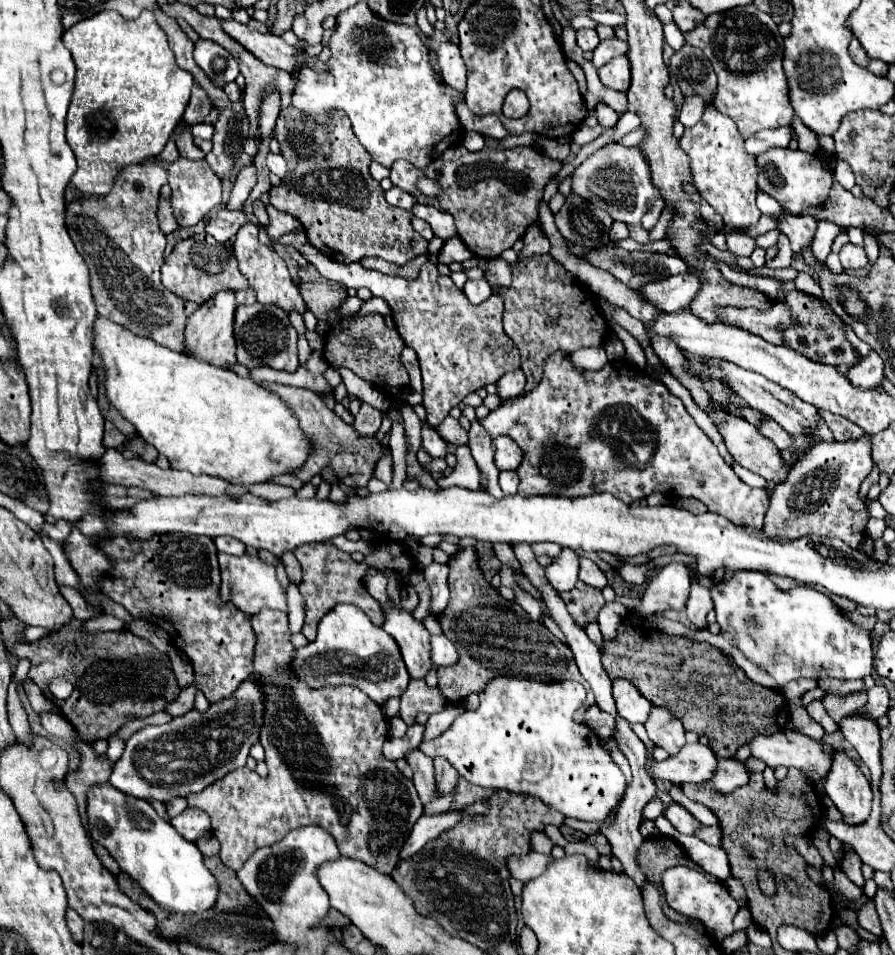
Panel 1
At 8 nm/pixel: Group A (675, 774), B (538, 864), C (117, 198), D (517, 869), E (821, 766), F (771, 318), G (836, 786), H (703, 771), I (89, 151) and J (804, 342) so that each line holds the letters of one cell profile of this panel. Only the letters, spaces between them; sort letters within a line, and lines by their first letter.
A H
B D
C
E
F
G
I
J

